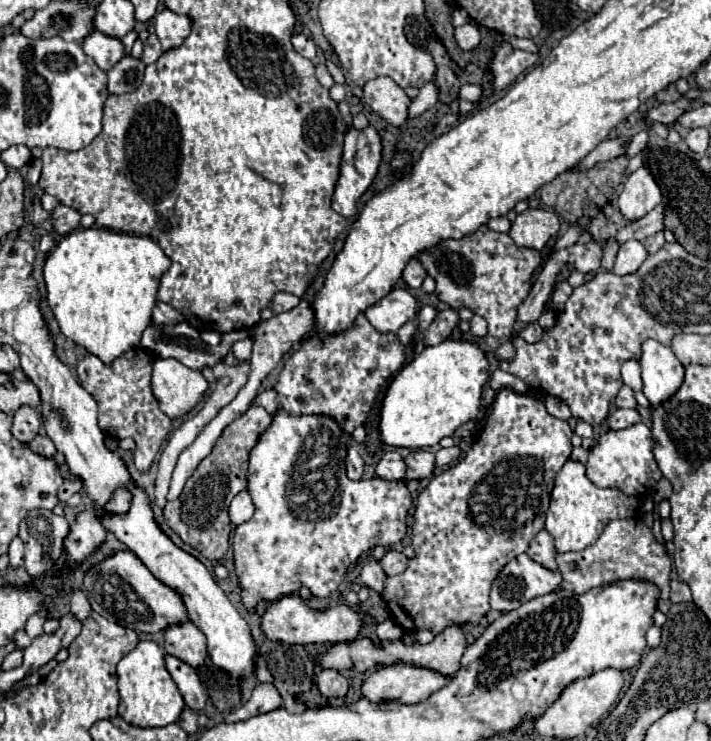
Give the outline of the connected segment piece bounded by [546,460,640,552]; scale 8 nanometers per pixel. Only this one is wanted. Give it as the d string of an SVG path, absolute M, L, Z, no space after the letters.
M568 460L556 474L550 508L546 512L546 530L556 540L556 552L584 550L592 546L606 524L616 518L640 518L638 498L622 494L618 488L598 488L584 474L584 464Z

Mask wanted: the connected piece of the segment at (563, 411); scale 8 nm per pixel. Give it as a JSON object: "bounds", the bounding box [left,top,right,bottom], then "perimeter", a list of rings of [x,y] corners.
{"bounds":[546,396,572,420],"perimeter":[[[548,396],[546,398],[546,410],[548,410],[548,414],[550,416],[554,416],[554,418],[560,418],[560,420],[568,420],[572,414],[570,414],[570,410],[568,410],[568,406],[560,400],[560,398],[554,398],[554,396]]]}

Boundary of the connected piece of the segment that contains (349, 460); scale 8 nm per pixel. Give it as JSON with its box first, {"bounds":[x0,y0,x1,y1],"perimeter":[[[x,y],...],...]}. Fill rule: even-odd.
{"bounds":[346,446,364,480],"perimeter":[[[352,446],[348,448],[348,456],[346,456],[346,472],[348,472],[350,480],[360,480],[362,472],[364,472],[364,460]]]}

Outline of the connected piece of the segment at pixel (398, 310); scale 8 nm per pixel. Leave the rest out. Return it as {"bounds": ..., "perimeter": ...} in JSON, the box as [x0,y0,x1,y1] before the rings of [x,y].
{"bounds":[366,288,418,334],"perimeter":[[[394,288],[378,304],[366,308],[368,322],[382,334],[398,332],[402,324],[412,320],[418,312],[414,296],[404,288]]]}

